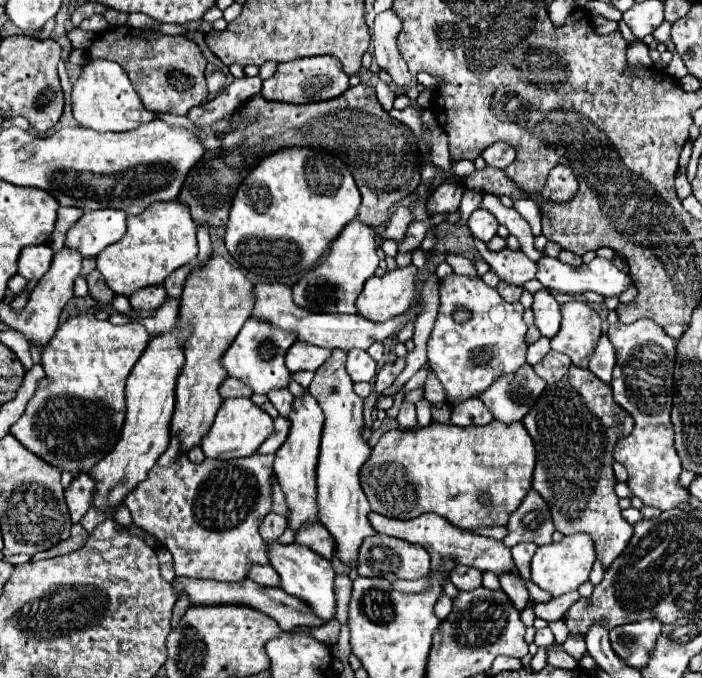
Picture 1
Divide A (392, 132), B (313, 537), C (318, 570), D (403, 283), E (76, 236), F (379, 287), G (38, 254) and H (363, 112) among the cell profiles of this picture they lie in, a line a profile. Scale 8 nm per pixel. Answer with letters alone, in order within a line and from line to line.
A H
B
C
D F
E
G

